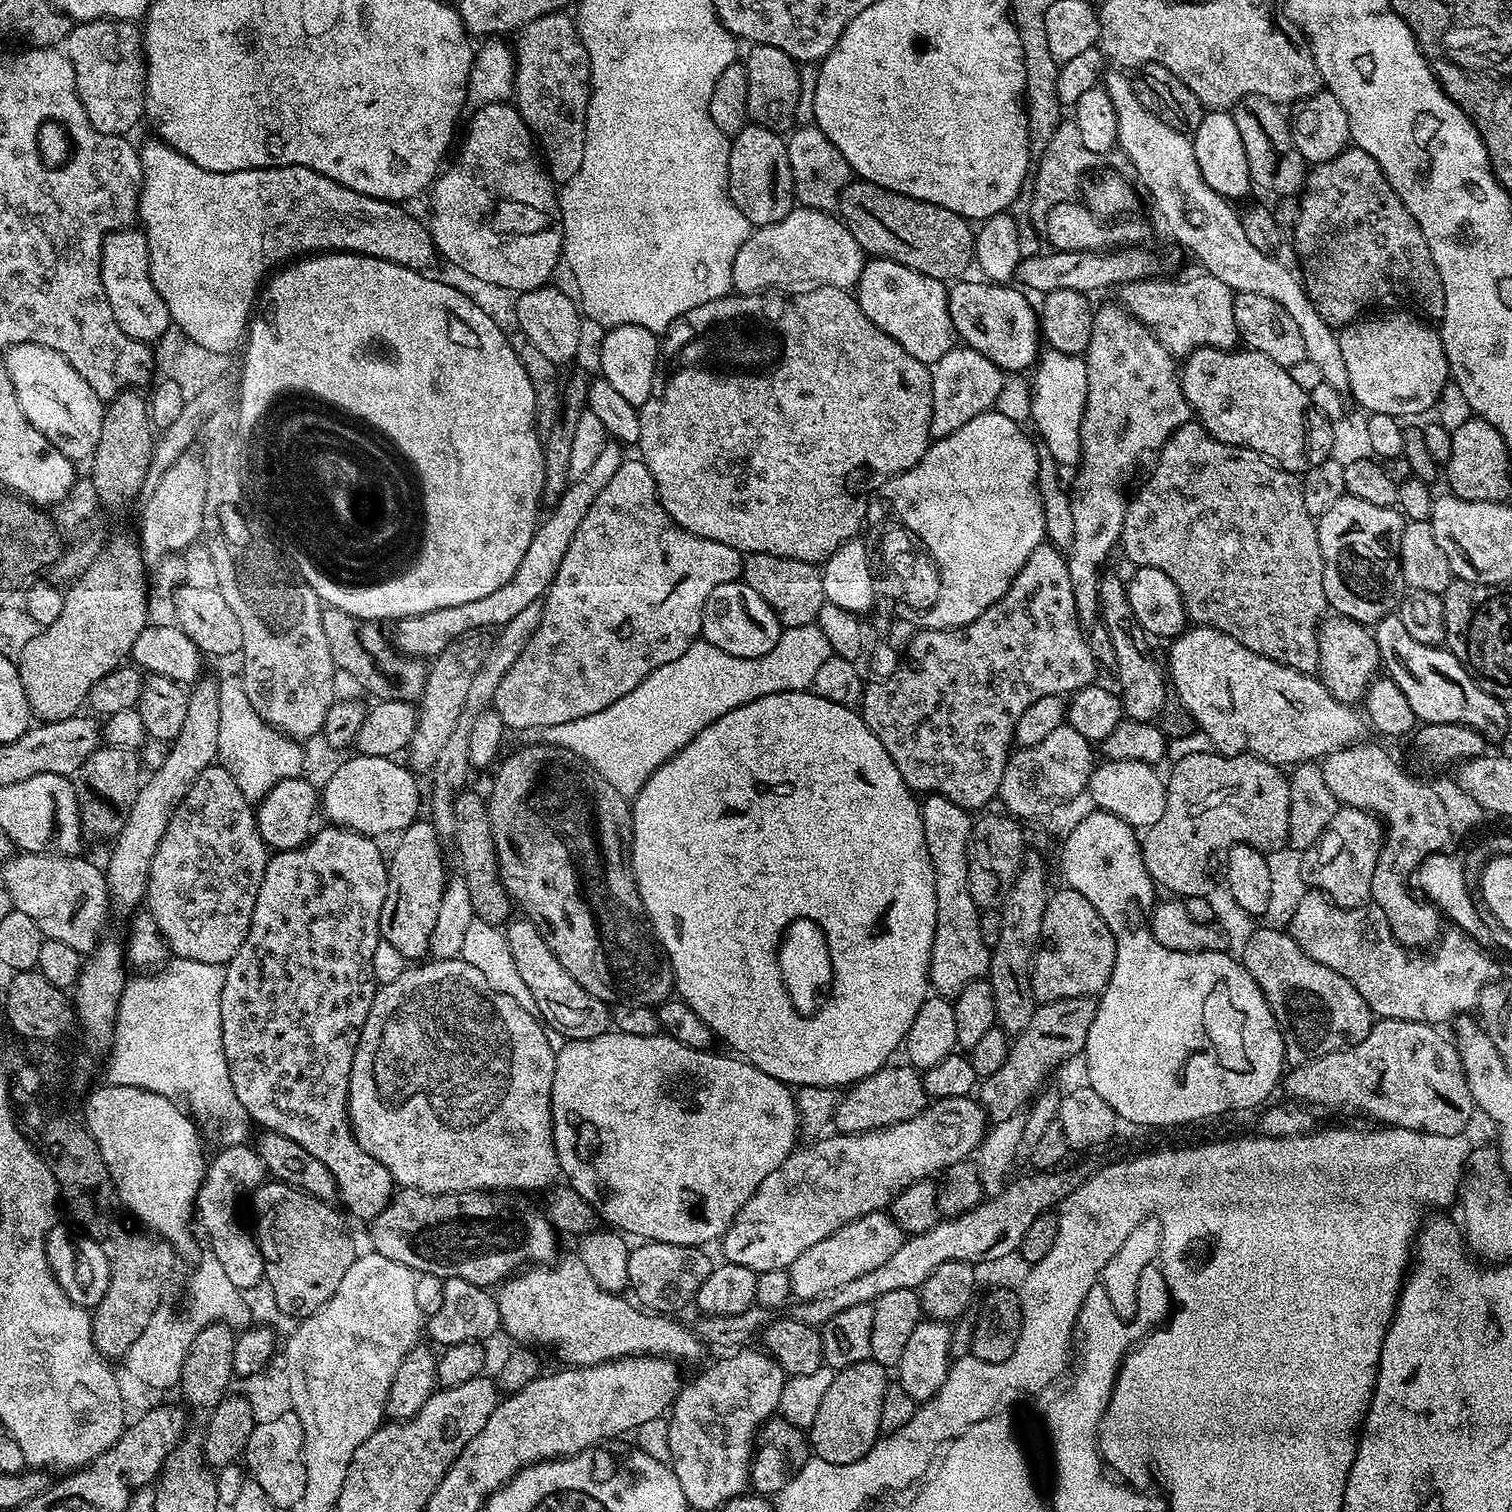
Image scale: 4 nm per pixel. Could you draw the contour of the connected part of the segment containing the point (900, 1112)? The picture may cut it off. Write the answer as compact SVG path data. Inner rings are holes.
M885 1066L870 1074L865 1080L851 1085L848 1092L836 1102L836 1113L832 1119L835 1131L840 1134L873 1132L875 1128L889 1128L892 1124L914 1118L923 1108L928 1107L930 1098L924 1089L921 1073L911 1066L892 1068Z

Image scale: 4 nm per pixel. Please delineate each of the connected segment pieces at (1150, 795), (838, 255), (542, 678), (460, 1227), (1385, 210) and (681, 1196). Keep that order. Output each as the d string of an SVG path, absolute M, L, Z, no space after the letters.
M1109 760L1104 764L1097 763L1092 769L1092 777L1088 780L1087 795L1092 795L1092 800L1097 809L1109 812L1137 830L1147 830L1158 818L1162 818L1162 810L1166 810L1168 789L1163 775L1156 773L1153 765L1142 761Z
M793 207L792 211L773 224L757 227L752 235L746 238L742 250L734 258L732 271L732 287L740 294L760 294L763 288L784 288L787 284L796 286L834 286L835 288L855 289L862 278L862 270L866 263L866 253L858 246L858 238L850 234L844 221L832 212L820 212L817 208Z
M625 459L624 464L618 466L614 478L610 478L610 482L606 482L606 490L602 490L602 494L598 494L598 498L594 498L590 510L586 510L586 518L582 518L582 522L578 522L578 530L574 530L570 550L566 550L566 558L562 558L562 566L558 566L558 574L548 588L548 595L542 601L544 613L540 619L540 625L534 630L530 642L526 642L526 650L522 650L522 654L518 654L518 662L514 662L514 666L510 666L506 678L502 678L502 682L498 682L494 707L502 718L505 729L537 728L537 730L543 730L550 726L558 726L562 722L574 722L578 718L586 718L586 714L598 714L598 710L606 710L606 706L610 706L610 702L618 702L618 698L626 698L626 694L630 694L630 690L634 690L634 686L638 686L638 682L642 682L650 674L654 674L654 670L658 670L658 666L666 666L666 662L674 662L674 658L686 654L689 646L700 636L702 610L706 606L706 598L710 598L710 593L718 590L718 586L737 583L741 576L741 552L722 542L714 542L710 538L690 534L685 528L674 523L670 514L666 514L666 510L658 498L656 483L643 460Z
M400 1188L393 1195L386 1210L382 1210L382 1214L378 1214L370 1222L371 1251L411 1268L416 1274L425 1272L428 1276L440 1276L439 1278L462 1278L474 1282L479 1288L499 1285L525 1266L551 1265L557 1259L558 1239L558 1233L552 1223L547 1218L536 1220L535 1214L524 1208L520 1212L519 1224L511 1206L504 1204L499 1208L492 1196L495 1195L484 1190L434 1195L420 1192L416 1188Z
M1349 146L1342 154L1338 154L1338 158L1311 165L1305 175L1299 200L1300 213L1296 216L1292 240L1296 243L1296 252L1304 267L1303 286L1308 291L1310 302L1314 302L1318 314L1322 314L1327 324L1343 326L1361 319L1365 315L1364 308L1370 307L1375 300L1405 300L1413 304L1408 306L1429 321L1439 322L1444 319L1446 294L1438 266L1434 266L1434 258L1430 258L1430 246L1418 222L1414 222L1410 210L1406 210L1402 198L1394 194L1378 162L1374 162L1366 150Z
M615 1030L604 1032L598 1038L569 1040L563 1046L565 1048L561 1047L556 1054L552 1087L552 1133L563 1179L568 1179L565 1180L567 1187L586 1198L597 1217L608 1223L605 1225L629 1237L640 1236L636 1238L644 1242L657 1240L678 1246L708 1246L711 1240L719 1241L738 1210L742 1210L754 1190L762 1186L766 1174L778 1170L778 1166L782 1166L782 1162L786 1162L788 1155L797 1147L798 1117L793 1089L743 1058L732 1054L723 1056L717 1050L690 1050L690 1046L682 1046L682 1042L663 1034L638 1038L638 1034L622 1034Z

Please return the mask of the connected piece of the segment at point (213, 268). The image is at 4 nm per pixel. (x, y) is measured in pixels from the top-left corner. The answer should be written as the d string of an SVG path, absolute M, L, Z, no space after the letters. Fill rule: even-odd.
M152 138L145 148L139 149L140 166L144 171L144 181L140 184L140 206L138 220L142 225L144 237L148 240L148 257L150 258L150 278L154 282L154 290L166 302L166 310L170 314L172 324L180 327L185 337L198 346L205 347L217 354L235 353L241 347L245 339L250 323L250 317L258 304L258 297L273 270L279 269L285 262L293 258L303 258L309 254L322 252L359 252L362 256L373 256L386 262L401 264L407 268L428 270L435 260L438 260L436 243L432 240L432 234L428 230L427 223L423 219L411 216L407 207L391 200L379 200L370 198L366 194L358 194L358 190L350 190L350 186L342 186L326 174L318 174L306 166L282 166L281 168L251 168L250 170L238 170L237 172L215 172L214 170L202 170L198 162L190 162L178 150L174 150L169 144L159 138Z

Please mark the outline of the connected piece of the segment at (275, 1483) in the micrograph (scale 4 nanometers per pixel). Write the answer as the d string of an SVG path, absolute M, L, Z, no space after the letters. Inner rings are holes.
M293 1411L268 1422L257 1423L256 1429L250 1434L248 1445L244 1448L242 1460L246 1465L247 1475L256 1480L258 1486L262 1486L262 1490L266 1490L270 1502L274 1502L277 1509L292 1510L302 1498L302 1492L306 1489L303 1432L302 1423Z

